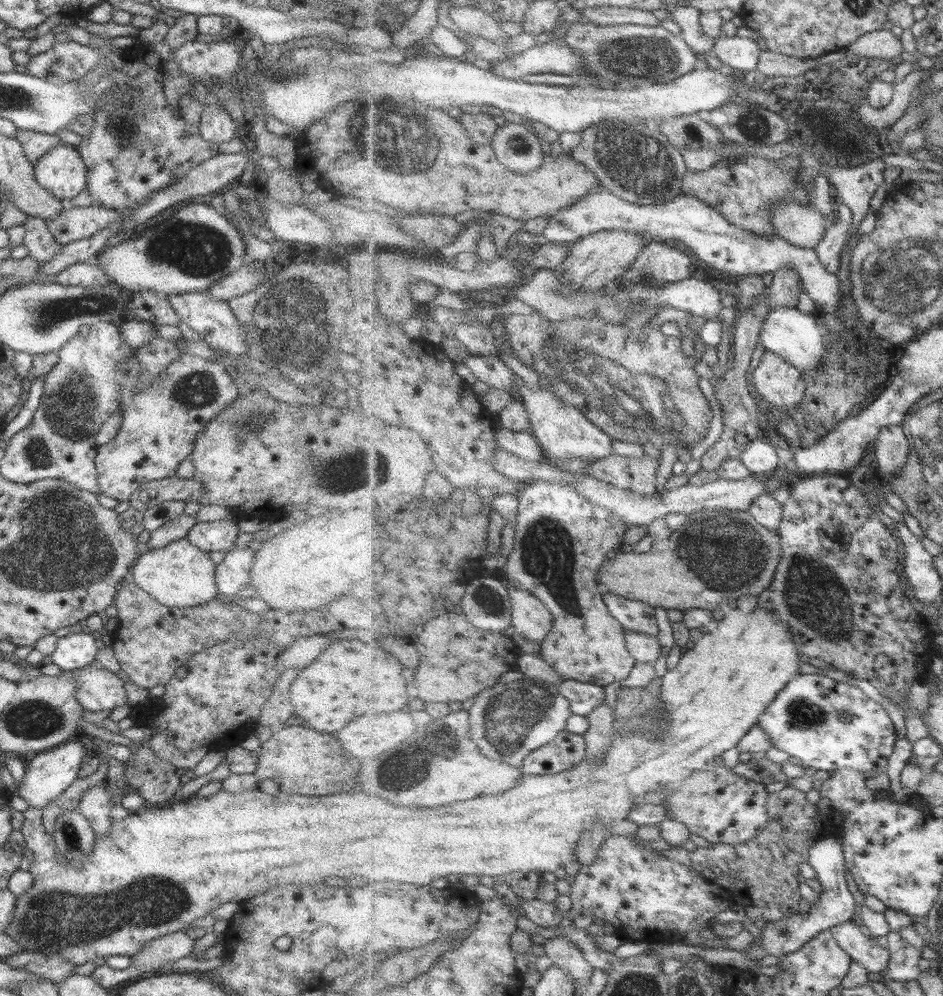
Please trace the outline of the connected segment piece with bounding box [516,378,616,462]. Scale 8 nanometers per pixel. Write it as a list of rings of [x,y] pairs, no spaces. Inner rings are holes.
[[[521,378],[516,380],[516,388],[520,400],[528,409],[534,428],[533,434],[541,442],[550,459],[583,458],[594,462],[616,454],[615,439],[591,420],[582,409],[564,402],[556,391],[531,385]]]

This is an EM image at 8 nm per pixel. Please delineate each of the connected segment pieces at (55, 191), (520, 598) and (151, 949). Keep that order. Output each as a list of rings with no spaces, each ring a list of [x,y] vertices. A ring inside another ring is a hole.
[[[54,145],[33,168],[36,183],[60,202],[69,202],[87,186],[86,165],[74,145]]]
[[[508,585],[513,604],[513,626],[529,640],[540,644],[552,634],[556,618],[549,606],[524,588]]]
[[[182,931],[153,939],[131,956],[132,966],[145,972],[155,972],[161,966],[168,966],[169,962],[191,956],[194,950],[195,942],[186,933],[182,934]]]

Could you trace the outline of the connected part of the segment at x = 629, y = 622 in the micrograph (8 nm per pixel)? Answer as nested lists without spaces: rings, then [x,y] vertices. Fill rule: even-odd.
[[[604,590],[605,599],[612,614],[622,621],[626,631],[634,631],[657,637],[660,634],[656,607],[650,603],[620,596]]]

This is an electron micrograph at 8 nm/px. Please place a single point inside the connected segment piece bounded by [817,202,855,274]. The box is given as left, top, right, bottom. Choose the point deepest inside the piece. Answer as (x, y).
(830, 250)

